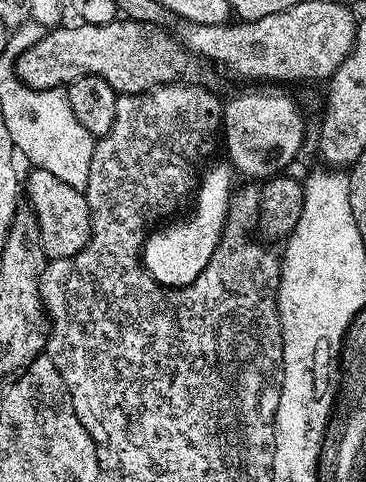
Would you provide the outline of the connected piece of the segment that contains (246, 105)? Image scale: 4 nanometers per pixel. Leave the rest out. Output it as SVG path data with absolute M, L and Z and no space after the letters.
M264 87L268 89L248 89L245 93L240 93L236 98L233 99L232 102L227 102L224 105L224 123L222 126L222 141L223 144L228 144L228 161L233 165L234 168L237 169L238 172L241 173L242 176L248 177L244 179L267 179L270 177L274 177L285 172L284 169L288 164L291 163L292 160L295 159L296 156L300 153L300 148L304 145L304 117L300 114L300 109L296 106L296 101L291 97L288 93L283 93L283 88L280 87Z

